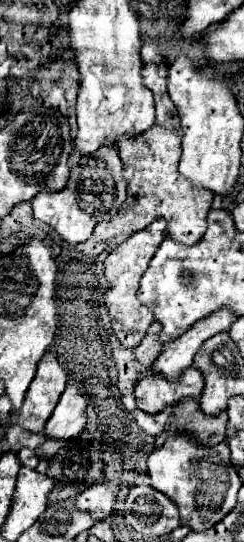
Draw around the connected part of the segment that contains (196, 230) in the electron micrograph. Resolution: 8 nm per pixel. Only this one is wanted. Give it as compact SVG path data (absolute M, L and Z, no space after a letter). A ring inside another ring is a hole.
M155 124L145 132L145 136L139 136L139 140L123 140L123 144L119 144L119 158L125 168L123 178L127 180L127 198L109 222L99 222L95 226L95 240L121 240L123 236L145 230L153 220L163 218L167 222L167 234L173 240L185 246L197 244L205 234L205 218L213 196L211 192L191 188L191 182L183 180L179 174L177 164L181 158L181 132L167 132Z

